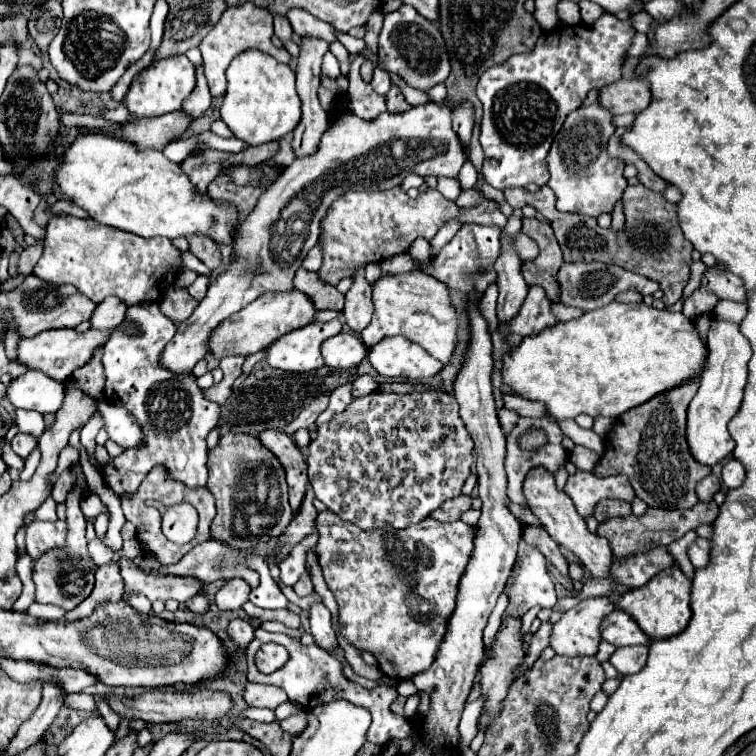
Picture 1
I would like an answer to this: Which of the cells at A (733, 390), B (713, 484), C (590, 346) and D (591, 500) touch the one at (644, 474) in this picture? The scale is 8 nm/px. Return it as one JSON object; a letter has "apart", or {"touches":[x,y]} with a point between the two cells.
{"A":{"touches":[685,431]},"B":{"touches":[697,483]},"C":{"touches":[655,395]},"D":{"touches":[615,475]}}

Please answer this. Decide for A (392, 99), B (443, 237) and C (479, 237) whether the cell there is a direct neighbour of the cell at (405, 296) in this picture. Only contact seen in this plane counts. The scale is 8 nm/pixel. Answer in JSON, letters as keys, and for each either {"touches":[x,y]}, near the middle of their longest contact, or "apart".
{"A":"apart","B":"apart","C":{"touches":[436,279]}}

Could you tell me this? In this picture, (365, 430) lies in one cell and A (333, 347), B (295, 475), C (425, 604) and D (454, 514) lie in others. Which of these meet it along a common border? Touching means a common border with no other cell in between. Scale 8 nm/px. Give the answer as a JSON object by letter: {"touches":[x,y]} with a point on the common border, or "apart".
{"A":"apart","B":{"touches":[307,470]},"C":{"touches":[376,528]},"D":{"touches":[444,502]}}

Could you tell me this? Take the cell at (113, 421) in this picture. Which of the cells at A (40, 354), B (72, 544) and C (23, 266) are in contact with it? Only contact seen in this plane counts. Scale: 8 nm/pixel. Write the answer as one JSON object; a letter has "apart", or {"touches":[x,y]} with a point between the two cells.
{"A":"apart","B":"apart","C":"apart"}

